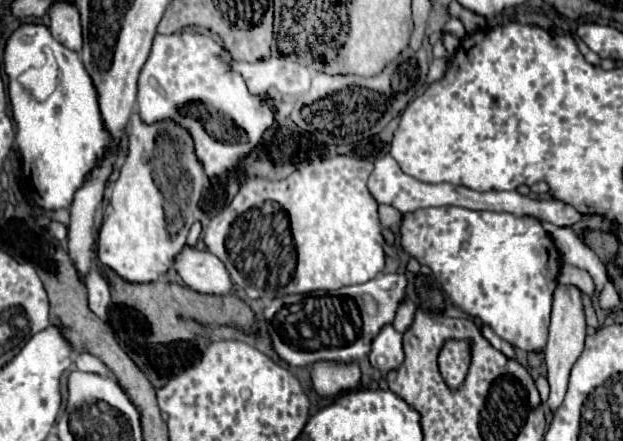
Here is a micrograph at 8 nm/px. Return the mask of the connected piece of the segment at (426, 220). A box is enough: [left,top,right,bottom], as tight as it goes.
[401,208,559,350]

